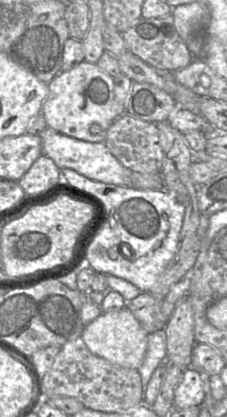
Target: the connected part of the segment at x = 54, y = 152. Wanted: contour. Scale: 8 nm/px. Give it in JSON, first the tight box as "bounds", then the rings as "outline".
{"bounds":[40,127,132,187],"outline":[[[51,127],[40,134],[42,154],[50,157],[60,169],[70,168],[85,177],[107,184],[130,187],[132,172],[124,167],[108,150],[104,142],[92,143],[62,134]]]}

